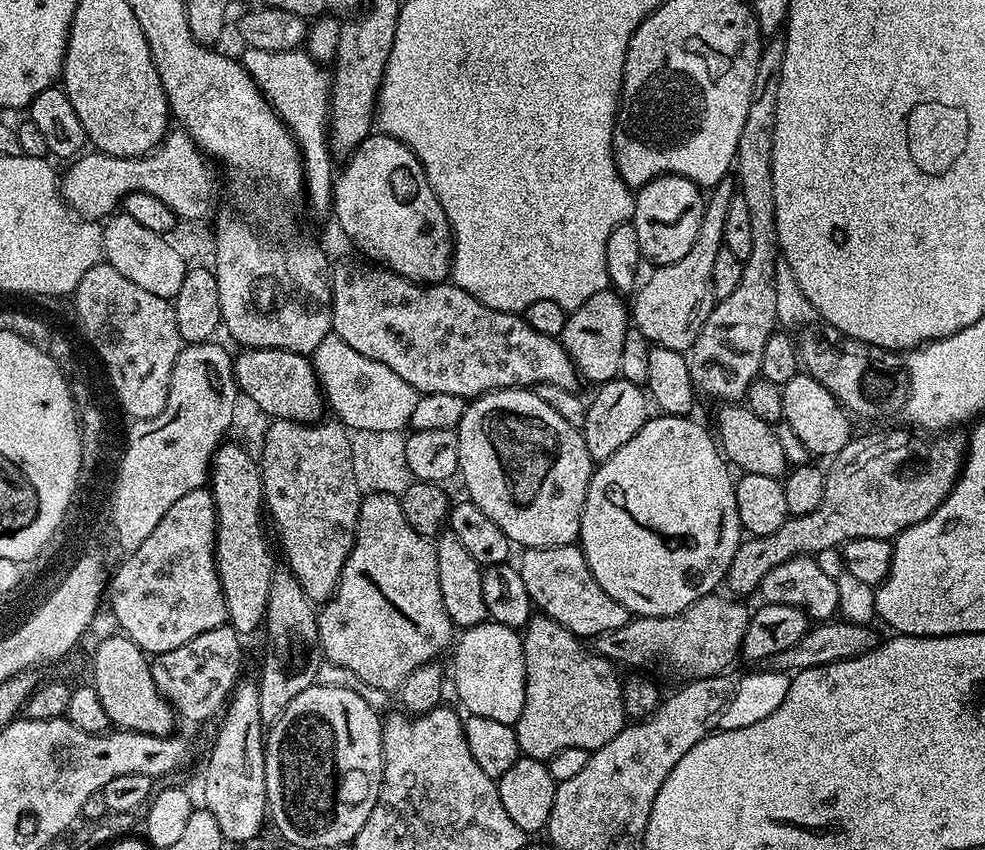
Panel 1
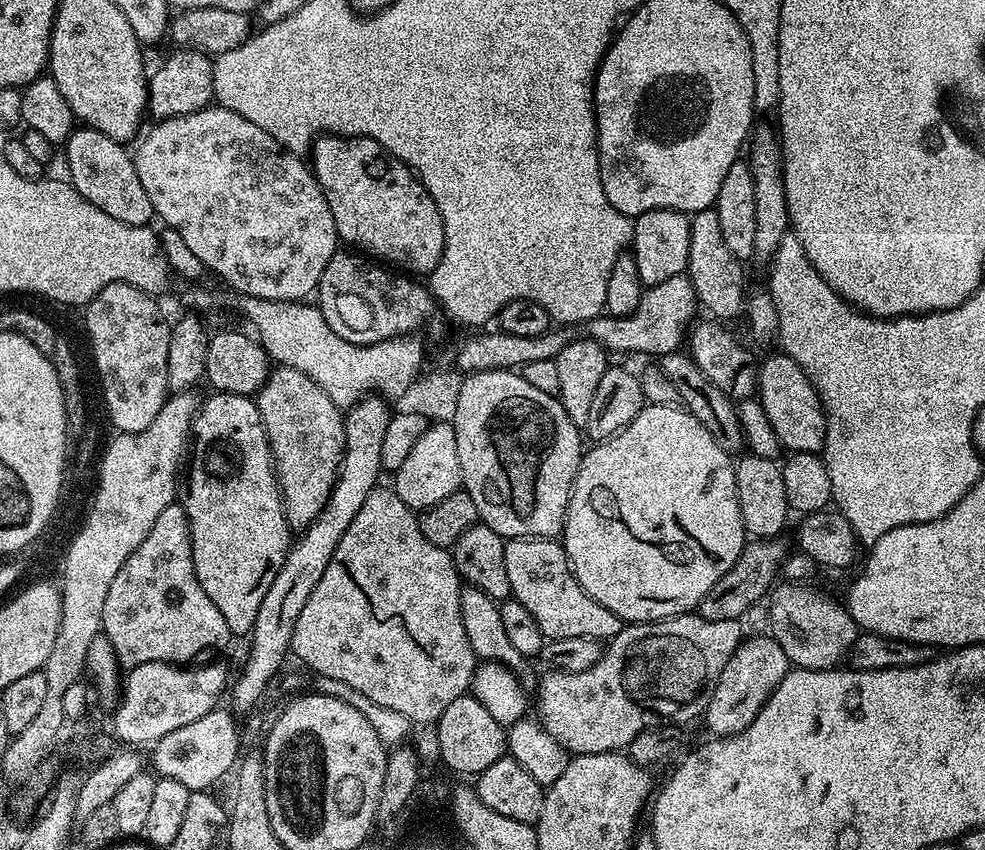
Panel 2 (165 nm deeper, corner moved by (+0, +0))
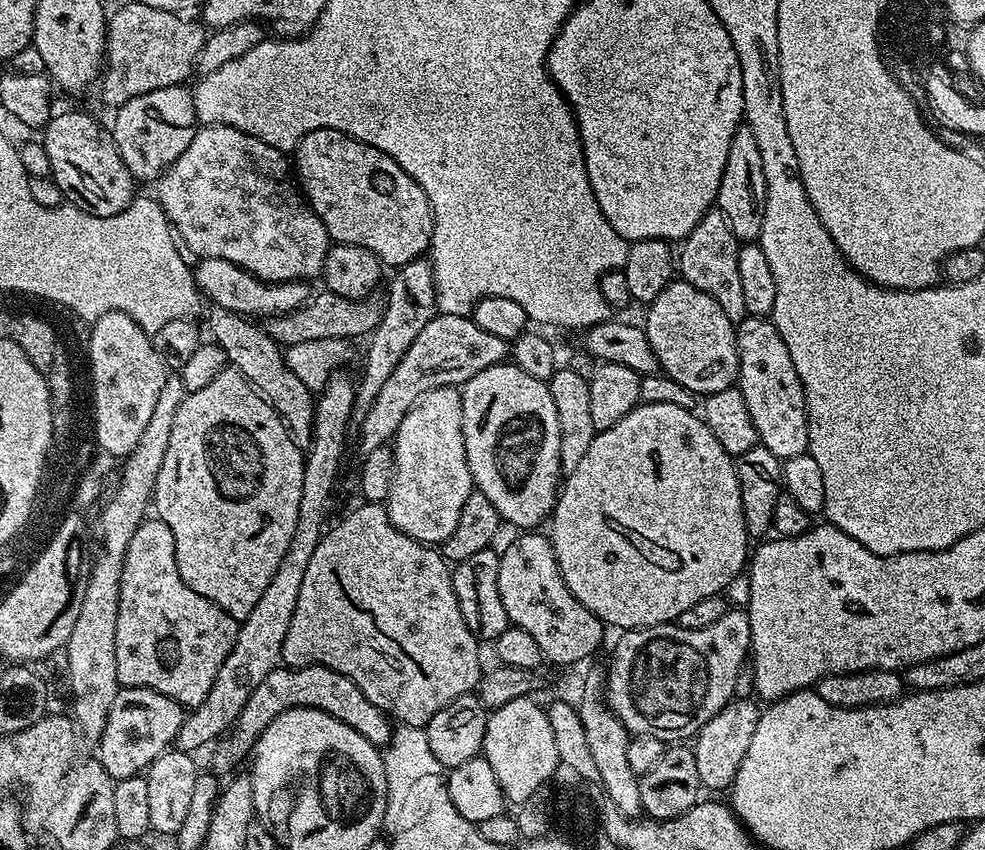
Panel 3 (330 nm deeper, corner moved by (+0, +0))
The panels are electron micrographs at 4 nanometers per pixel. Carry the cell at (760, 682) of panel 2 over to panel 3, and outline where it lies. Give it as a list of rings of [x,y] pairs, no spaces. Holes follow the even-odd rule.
[[[733,700],[727,704],[718,715],[710,718],[710,721],[703,724],[694,737],[692,749],[695,754],[695,761],[698,767],[698,776],[701,785],[705,789],[724,790],[729,789],[737,770],[742,764],[742,758],[750,748],[751,739],[757,729],[757,722],[760,720],[761,709],[748,701]]]

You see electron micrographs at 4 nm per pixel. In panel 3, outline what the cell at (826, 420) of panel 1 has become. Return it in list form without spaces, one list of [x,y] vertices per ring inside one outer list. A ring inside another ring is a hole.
[[[747,315],[736,324],[736,345],[740,359],[738,387],[742,398],[746,398],[750,418],[754,418],[759,447],[770,450],[781,462],[798,458],[808,450],[808,411],[804,387],[782,334],[778,334],[771,319]]]

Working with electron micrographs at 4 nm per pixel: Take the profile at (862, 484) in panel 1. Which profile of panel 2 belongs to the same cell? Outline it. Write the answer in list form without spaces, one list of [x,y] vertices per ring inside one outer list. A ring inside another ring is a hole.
[[[768,538],[745,543],[738,562],[734,562],[734,566],[730,566],[730,570],[726,570],[726,574],[722,574],[722,578],[718,578],[718,582],[714,582],[710,590],[706,590],[698,615],[714,622],[740,620],[747,608],[754,607],[760,599],[761,603],[769,595],[786,557],[785,550],[772,548],[772,544],[773,541]]]

